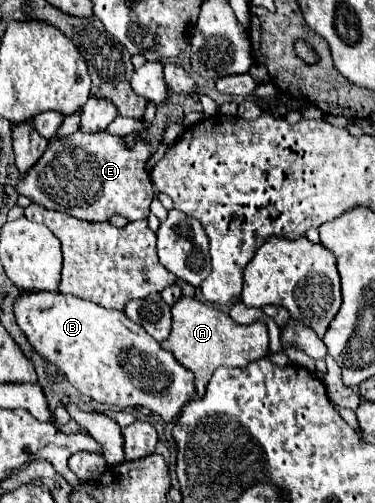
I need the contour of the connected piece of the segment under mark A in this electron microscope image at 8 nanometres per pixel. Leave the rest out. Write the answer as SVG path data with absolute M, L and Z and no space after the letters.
M182 296L172 306L172 332L168 340L160 344L164 350L170 350L182 366L194 372L196 392L194 398L204 396L206 386L212 378L212 372L220 366L230 368L246 368L246 364L266 356L268 352L268 330L264 322L254 322L250 326L236 324L226 312L216 310L196 298Z

